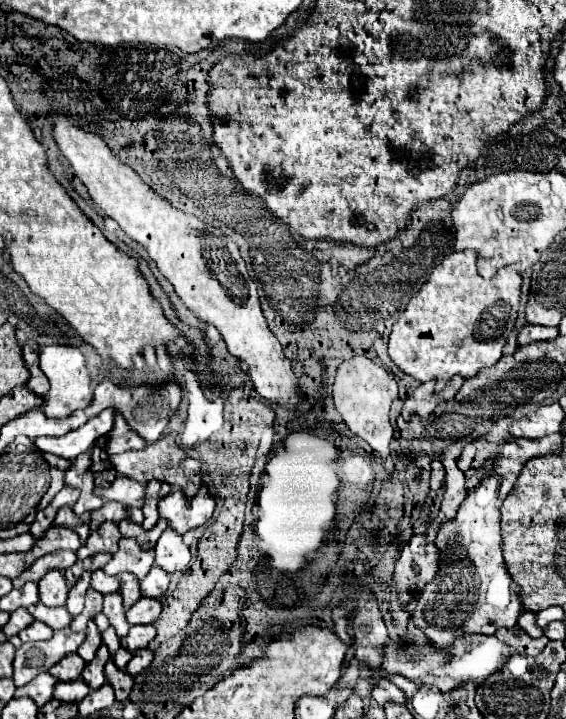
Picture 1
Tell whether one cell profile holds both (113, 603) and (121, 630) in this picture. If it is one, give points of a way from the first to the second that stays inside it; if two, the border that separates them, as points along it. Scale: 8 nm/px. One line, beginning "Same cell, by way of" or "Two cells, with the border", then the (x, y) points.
Same cell, by way of (121, 627)

